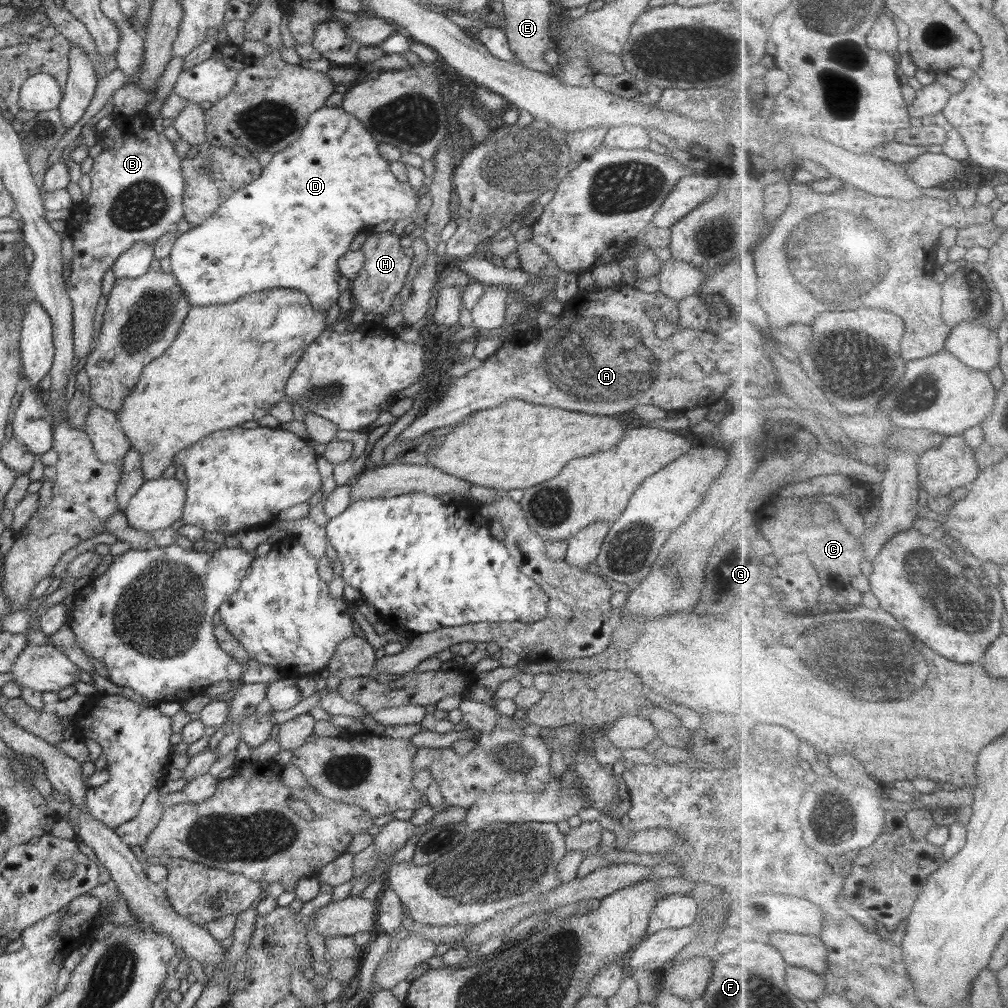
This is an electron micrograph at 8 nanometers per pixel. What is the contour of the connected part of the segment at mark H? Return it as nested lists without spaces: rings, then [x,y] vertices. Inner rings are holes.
[[[388,231],[381,233],[371,232],[371,235],[366,238],[360,250],[364,253],[365,263],[362,270],[350,281],[349,291],[352,294],[352,299],[358,303],[360,309],[364,309],[366,313],[373,312],[375,315],[382,315],[384,318],[389,315],[392,299],[399,294],[406,281],[406,274],[412,266],[412,259],[404,253],[404,248],[400,245],[400,236]]]

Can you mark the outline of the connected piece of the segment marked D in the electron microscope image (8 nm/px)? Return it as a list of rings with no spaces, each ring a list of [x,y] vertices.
[[[324,106],[313,112],[301,128],[300,136],[288,148],[276,152],[268,166],[262,169],[260,176],[254,182],[237,190],[232,196],[228,196],[208,220],[202,221],[202,224],[192,227],[183,235],[180,234],[175,240],[169,254],[172,266],[171,273],[179,282],[179,287],[182,288],[182,296],[186,296],[188,304],[191,307],[230,304],[247,294],[282,288],[306,293],[310,305],[318,311],[328,311],[330,307],[336,305],[341,294],[338,280],[342,277],[339,273],[337,260],[350,251],[350,243],[357,234],[369,230],[375,224],[386,222],[386,220],[404,220],[404,218],[410,216],[414,217],[411,228],[424,228],[427,224],[427,214],[419,217],[414,216],[414,212],[418,208],[418,191],[415,191],[408,181],[399,182],[396,179],[396,176],[390,171],[389,162],[379,153],[378,145],[379,142],[371,135],[371,132],[368,132],[355,116],[346,112],[342,107]]]

